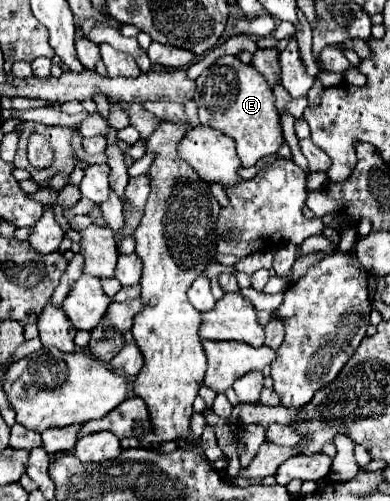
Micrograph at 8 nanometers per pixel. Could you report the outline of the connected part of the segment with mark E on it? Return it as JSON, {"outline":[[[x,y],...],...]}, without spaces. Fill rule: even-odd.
{"outline":[[[235,55],[219,57],[211,67],[207,67],[195,81],[195,103],[199,107],[199,121],[211,129],[223,131],[227,137],[233,137],[237,143],[237,155],[243,167],[255,165],[261,157],[277,153],[283,135],[279,113],[275,109],[275,97],[265,77],[253,69],[253,65],[245,65]]]}

